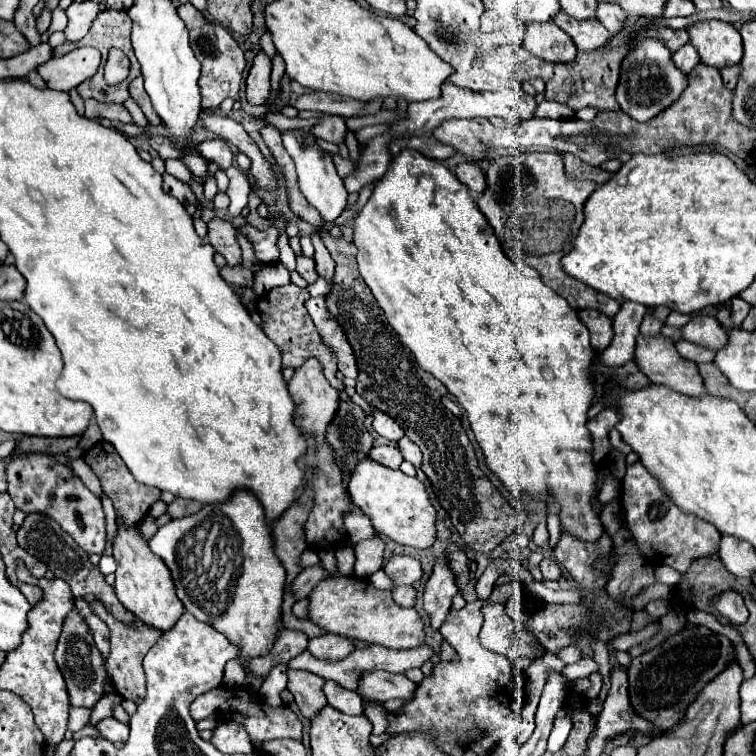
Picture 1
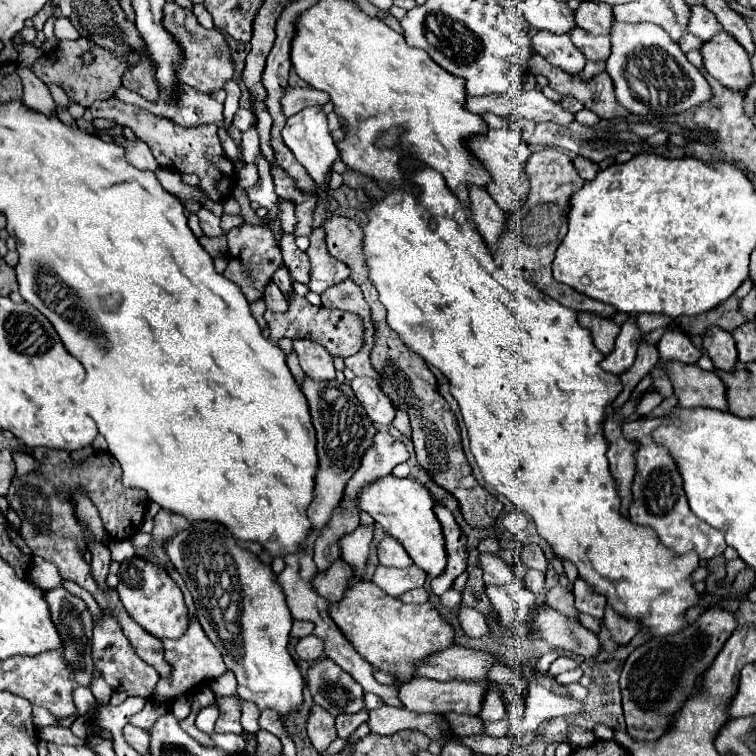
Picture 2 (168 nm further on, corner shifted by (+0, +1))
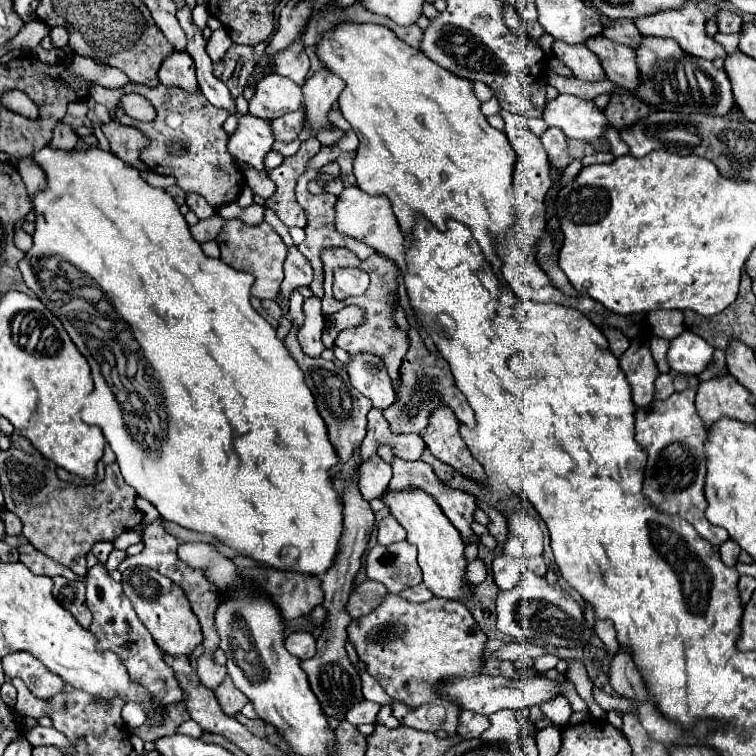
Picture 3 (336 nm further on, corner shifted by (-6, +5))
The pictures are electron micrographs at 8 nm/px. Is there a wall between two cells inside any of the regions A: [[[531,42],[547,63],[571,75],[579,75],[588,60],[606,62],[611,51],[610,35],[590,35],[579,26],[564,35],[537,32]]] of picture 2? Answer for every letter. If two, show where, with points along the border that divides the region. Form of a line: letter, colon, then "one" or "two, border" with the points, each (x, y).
A: two, border (568, 33), (570, 41), (587, 60)

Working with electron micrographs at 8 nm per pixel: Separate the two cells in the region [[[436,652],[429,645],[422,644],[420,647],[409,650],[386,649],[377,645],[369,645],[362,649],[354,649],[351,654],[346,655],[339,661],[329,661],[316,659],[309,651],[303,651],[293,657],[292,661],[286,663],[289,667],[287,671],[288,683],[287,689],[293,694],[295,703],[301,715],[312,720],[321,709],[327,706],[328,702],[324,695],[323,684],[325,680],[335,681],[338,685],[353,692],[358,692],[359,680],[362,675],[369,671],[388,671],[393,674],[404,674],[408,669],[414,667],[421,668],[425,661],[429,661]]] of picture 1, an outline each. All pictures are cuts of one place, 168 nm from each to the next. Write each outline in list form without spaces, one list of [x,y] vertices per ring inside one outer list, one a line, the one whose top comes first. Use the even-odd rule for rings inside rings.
[[[422,644],[420,647],[409,650],[398,650],[398,649],[386,649],[377,645],[369,645],[362,649],[354,649],[351,654],[346,655],[344,659],[339,661],[329,661],[323,659],[316,659],[309,651],[303,651],[293,657],[292,661],[286,663],[289,668],[303,671],[310,671],[323,680],[335,681],[338,685],[345,687],[345,689],[353,692],[358,692],[359,680],[362,675],[369,671],[388,671],[393,674],[404,674],[408,669],[414,667],[421,668],[425,661],[429,661],[436,652],[429,647],[429,645]]]
[[[289,668],[287,689],[293,694],[301,715],[312,720],[328,702],[324,695],[325,680],[310,671]]]

